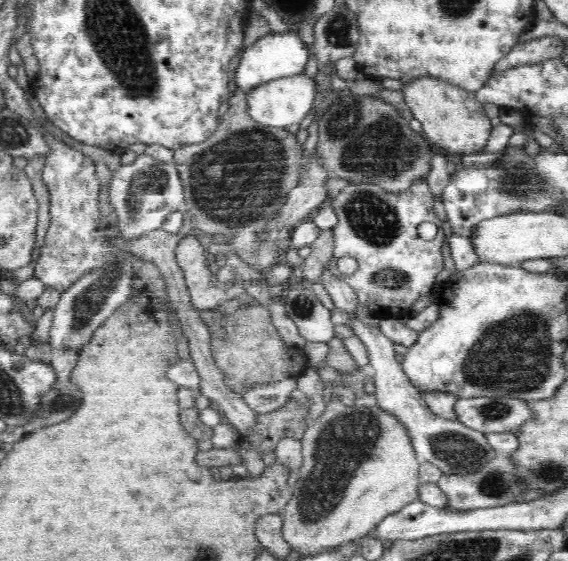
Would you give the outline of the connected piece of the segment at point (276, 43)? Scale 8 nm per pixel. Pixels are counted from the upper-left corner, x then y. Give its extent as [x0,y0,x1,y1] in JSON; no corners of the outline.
[234,28,309,92]

